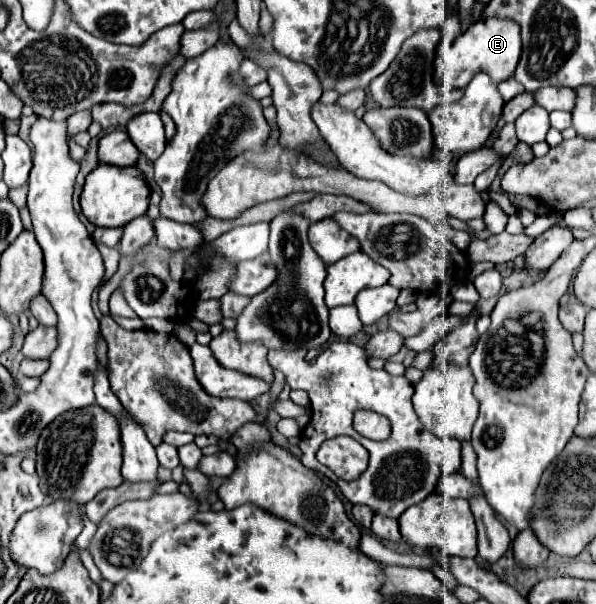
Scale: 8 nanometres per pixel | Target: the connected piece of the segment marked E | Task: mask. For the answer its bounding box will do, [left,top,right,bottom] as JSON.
[433,17,521,104]

